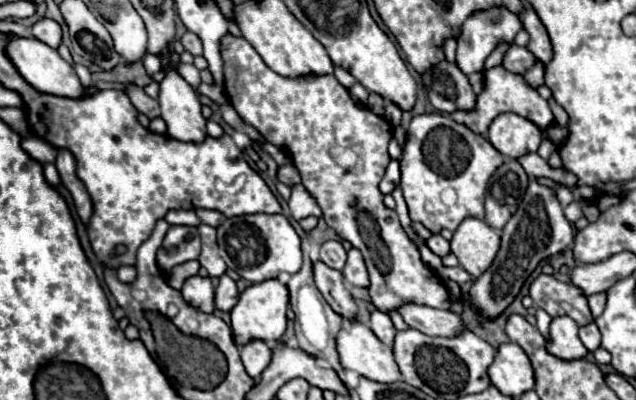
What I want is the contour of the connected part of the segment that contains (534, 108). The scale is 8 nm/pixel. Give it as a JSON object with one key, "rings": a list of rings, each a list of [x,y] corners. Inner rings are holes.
{"rings":[[[493,67],[493,69],[489,69],[489,71],[485,71],[483,77],[485,77],[485,81],[483,81],[483,91],[481,91],[481,95],[477,97],[475,107],[469,109],[467,113],[463,113],[463,119],[461,119],[463,125],[467,125],[471,131],[475,131],[475,133],[479,133],[479,135],[485,135],[489,123],[491,123],[499,113],[511,111],[511,113],[517,113],[517,115],[521,115],[521,117],[533,121],[533,123],[541,129],[543,137],[547,137],[547,129],[553,125],[555,117],[553,117],[553,113],[551,113],[547,101],[545,101],[533,87],[529,87],[521,75],[515,75],[515,73],[507,71],[505,67]]]}

